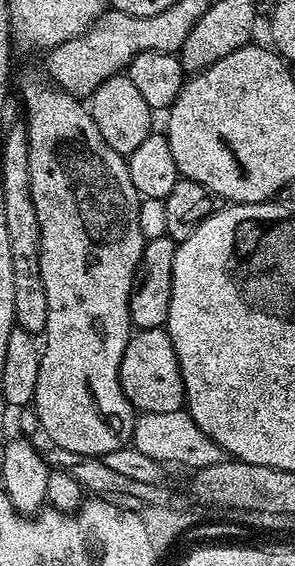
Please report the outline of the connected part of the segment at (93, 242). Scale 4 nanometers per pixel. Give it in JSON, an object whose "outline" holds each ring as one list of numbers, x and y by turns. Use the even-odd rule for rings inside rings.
{"outline":[[28,74,24,83,20,86,20,94,24,97,24,114,28,117,26,129,28,132,28,155,30,156,30,192,34,212,38,212,38,228,40,229,40,271,42,272,42,288,46,292,46,304,48,305,48,319,42,335,42,353,40,355,40,367,38,368,38,388,34,399,34,411,44,434,49,438,49,443,58,448,66,448,66,452,85,454,86,456,103,456,121,450,129,445,132,440,132,424,134,411,130,400,122,392,120,383,120,365,122,364,122,352,126,352,126,344,134,333,134,327,130,320,130,288,134,284,134,272,138,268,138,260,142,260,145,239,142,236,142,228,138,225,138,208,141,196,134,188,134,180,130,180,128,163,125,155,114,152,102,140,102,132,98,132,98,124,94,124,91,109,81,99,74,98,55,85,44,86,45,79,36,74]]}

